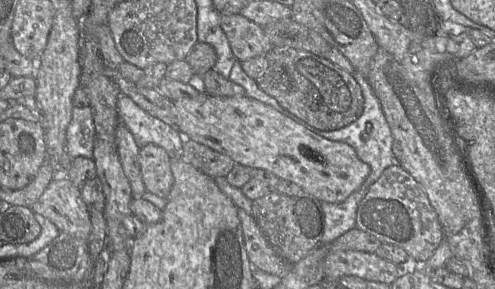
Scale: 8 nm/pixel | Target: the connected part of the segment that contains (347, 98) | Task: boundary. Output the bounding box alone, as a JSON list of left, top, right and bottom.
[256,46,364,131]

